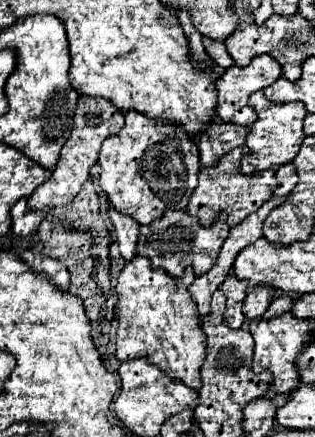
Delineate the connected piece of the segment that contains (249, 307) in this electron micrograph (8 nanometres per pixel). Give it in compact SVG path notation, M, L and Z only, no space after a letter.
M255 286L255 290L251 294L247 294L247 298L245 298L243 314L249 320L261 318L265 314L265 310L269 308L273 296L275 296L275 290L271 286Z

